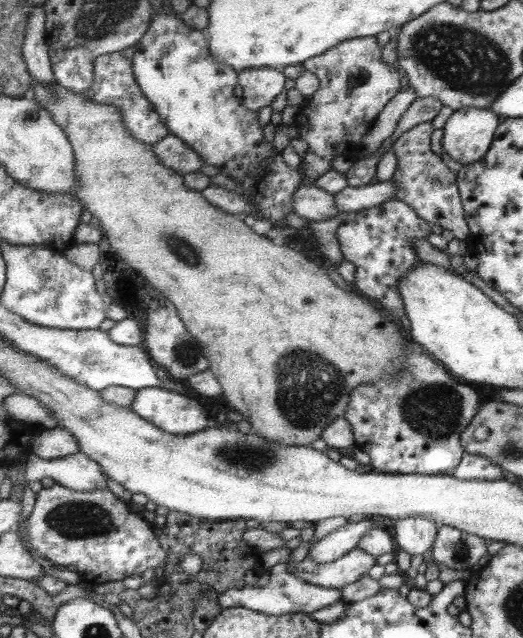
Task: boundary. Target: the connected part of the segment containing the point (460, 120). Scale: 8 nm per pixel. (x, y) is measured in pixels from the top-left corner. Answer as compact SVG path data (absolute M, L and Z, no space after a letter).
M459 108L441 128L442 150L462 166L482 160L494 141L498 125L498 117L491 109Z

